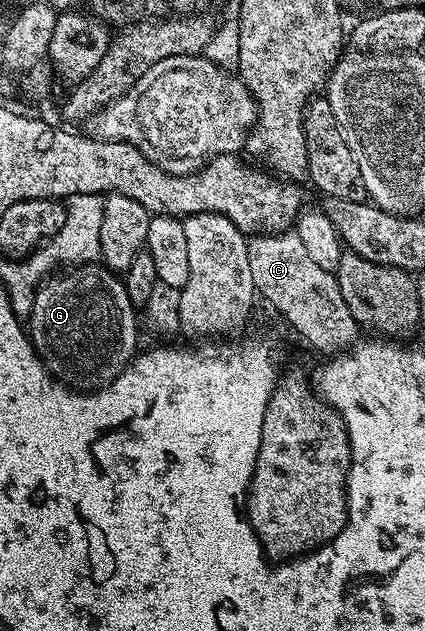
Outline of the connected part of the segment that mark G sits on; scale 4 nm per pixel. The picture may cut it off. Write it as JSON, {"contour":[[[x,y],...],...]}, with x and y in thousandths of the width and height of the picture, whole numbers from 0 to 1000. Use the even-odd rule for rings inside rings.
{"contour":[[[238,417],[174,422],[148,431],[155,431],[148,437],[129,436],[92,448],[66,502],[71,542],[89,556],[99,575],[129,597],[158,599],[155,596],[169,594],[176,577],[184,583],[221,583],[226,594],[242,596],[238,601],[256,605],[285,593],[289,583],[327,556],[325,507],[315,502],[320,487],[304,475],[301,460],[289,445]]]}

